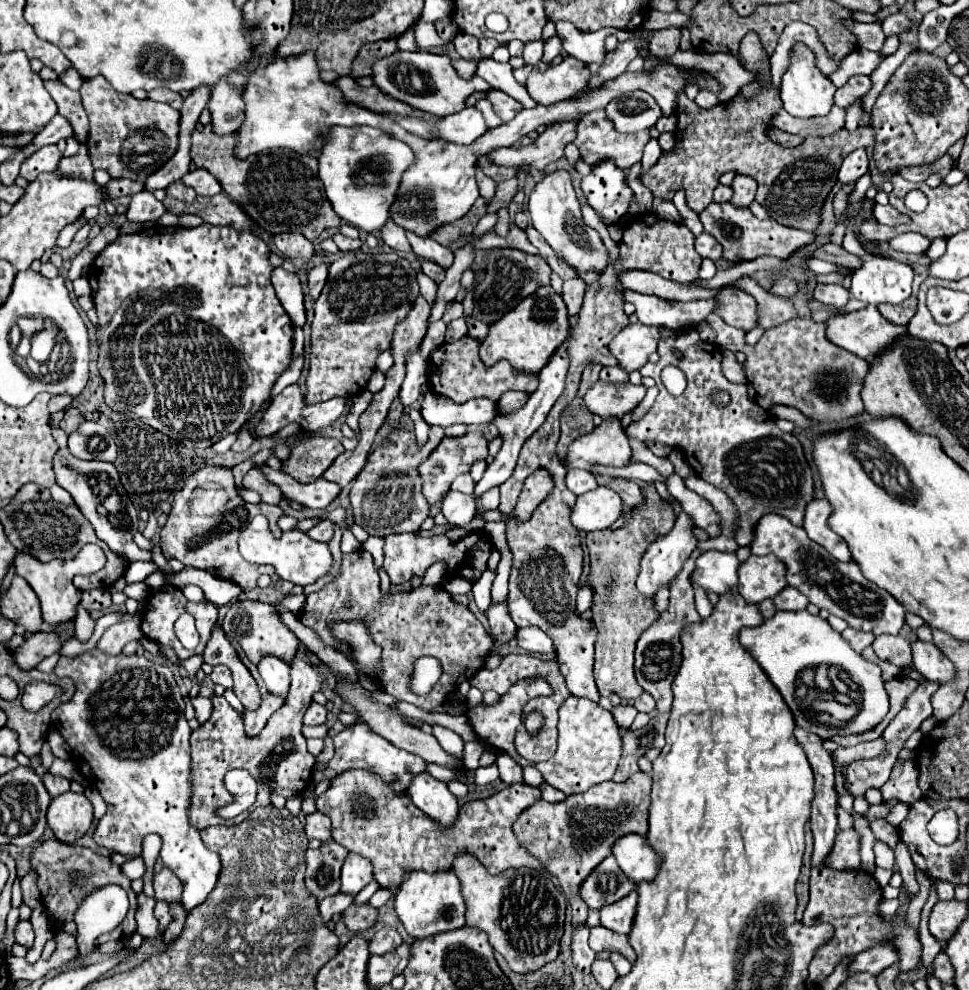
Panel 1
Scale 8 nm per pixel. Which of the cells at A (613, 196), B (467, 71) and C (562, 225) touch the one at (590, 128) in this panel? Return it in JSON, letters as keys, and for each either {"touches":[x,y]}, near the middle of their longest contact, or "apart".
{"A":{"touches":[612,160]},"B":"apart","C":"apart"}

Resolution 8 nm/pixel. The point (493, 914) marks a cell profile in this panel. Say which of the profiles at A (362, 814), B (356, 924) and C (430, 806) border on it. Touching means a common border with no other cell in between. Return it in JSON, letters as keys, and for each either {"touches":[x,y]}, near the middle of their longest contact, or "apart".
{"A":{"touches":[487,868]},"B":"apart","C":"apart"}

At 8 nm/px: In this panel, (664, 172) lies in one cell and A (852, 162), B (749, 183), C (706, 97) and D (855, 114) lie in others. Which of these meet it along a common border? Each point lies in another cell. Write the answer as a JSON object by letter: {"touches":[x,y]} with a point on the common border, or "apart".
{"A":{"touches":[845,157]},"B":{"touches":[753,179]},"C":{"touches":[706,107]},"D":{"touches":[852,129]}}

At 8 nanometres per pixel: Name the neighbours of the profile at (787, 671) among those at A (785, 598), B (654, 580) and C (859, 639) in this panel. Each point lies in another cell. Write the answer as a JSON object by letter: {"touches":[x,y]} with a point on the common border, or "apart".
{"A":{"touches":[791,610]},"B":"apart","C":{"touches":[849,644]}}

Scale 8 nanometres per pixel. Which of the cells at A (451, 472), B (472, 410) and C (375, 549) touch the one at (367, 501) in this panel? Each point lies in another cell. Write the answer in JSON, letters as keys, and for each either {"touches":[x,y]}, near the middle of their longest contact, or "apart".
{"A":{"touches":[421,478]},"B":{"touches":[438,425]},"C":{"touches":[376,535]}}

